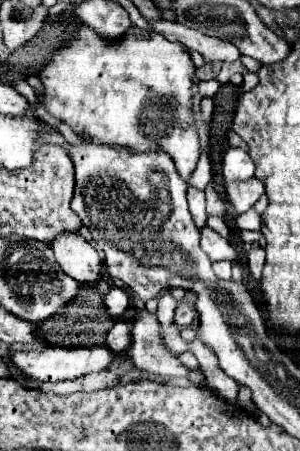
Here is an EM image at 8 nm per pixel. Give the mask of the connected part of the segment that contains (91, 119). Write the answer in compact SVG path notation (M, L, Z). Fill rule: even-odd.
M78 22L76 30L72 30L64 42L54 50L52 60L42 68L42 94L38 94L38 104L50 112L60 122L66 122L80 138L104 144L112 148L122 148L128 152L154 152L162 150L170 154L176 164L180 178L188 184L188 204L192 218L198 228L206 224L204 212L204 192L190 186L190 176L196 170L200 158L200 136L196 132L196 118L194 118L194 78L196 66L186 52L186 46L178 42L168 42L162 34L154 30L140 30L136 26L128 28L122 38L106 40L94 28Z

